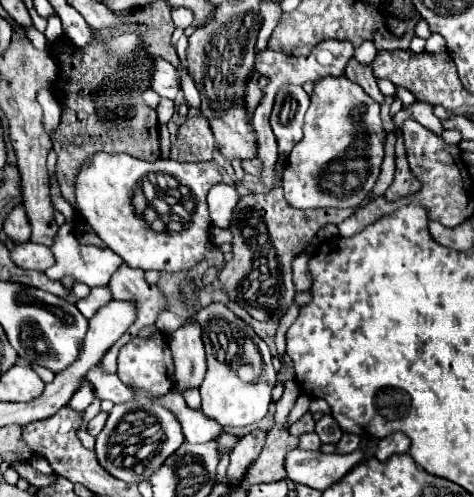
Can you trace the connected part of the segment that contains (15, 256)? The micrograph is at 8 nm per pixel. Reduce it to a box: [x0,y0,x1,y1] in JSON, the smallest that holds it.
[10,240,54,272]

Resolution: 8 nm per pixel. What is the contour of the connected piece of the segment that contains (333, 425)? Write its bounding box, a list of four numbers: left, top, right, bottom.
[316,414,342,444]

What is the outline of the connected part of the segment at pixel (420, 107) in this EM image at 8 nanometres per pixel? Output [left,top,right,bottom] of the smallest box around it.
[394,102,442,132]

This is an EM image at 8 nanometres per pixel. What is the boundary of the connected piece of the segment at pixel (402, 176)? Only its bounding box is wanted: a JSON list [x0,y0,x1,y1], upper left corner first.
[384,128,418,200]

